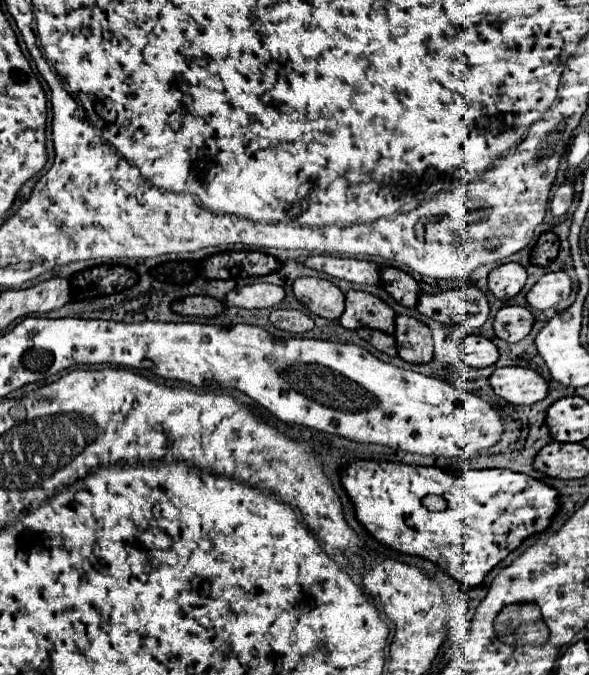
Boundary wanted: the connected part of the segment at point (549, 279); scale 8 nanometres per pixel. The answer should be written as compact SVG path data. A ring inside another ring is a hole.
M564 271L546 273L540 281L528 291L528 307L532 309L550 309L560 301L568 299L572 293L572 281Z

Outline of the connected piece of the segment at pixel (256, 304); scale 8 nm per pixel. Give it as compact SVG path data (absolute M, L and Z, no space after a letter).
M254 283L234 289L226 295L228 305L244 307L244 309L260 309L260 307L276 307L284 299L284 289L272 283Z

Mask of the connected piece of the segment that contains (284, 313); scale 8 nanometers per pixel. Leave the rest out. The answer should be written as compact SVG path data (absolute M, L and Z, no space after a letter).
M274 309L270 313L270 323L276 329L282 329L294 335L306 333L314 327L314 321L308 315L304 315L302 311L294 311L294 309Z

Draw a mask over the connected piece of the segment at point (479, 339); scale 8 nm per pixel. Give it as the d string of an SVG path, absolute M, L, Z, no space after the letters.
M472 333L464 339L464 351L462 351L462 359L470 365L470 367L490 367L498 361L500 353L498 347L484 335Z

